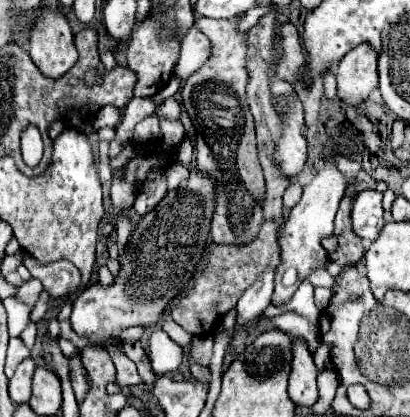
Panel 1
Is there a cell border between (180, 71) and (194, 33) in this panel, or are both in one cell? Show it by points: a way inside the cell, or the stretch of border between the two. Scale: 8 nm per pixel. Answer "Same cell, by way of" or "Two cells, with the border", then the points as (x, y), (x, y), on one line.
Same cell, by way of (190, 52)

